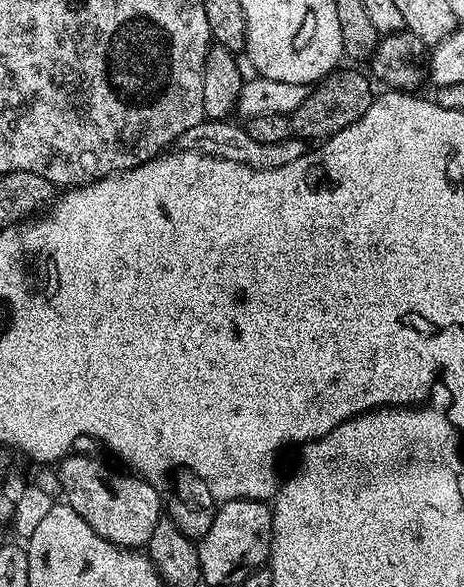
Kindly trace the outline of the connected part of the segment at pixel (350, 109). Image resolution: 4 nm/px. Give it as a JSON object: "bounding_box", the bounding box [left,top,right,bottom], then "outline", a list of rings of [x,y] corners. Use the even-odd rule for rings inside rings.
{"bounding_box":[289,68,375,143],"outline":[[[338,68],[323,80],[316,82],[310,88],[307,99],[303,99],[299,107],[295,107],[295,111],[289,117],[292,136],[300,137],[306,143],[320,143],[343,131],[343,127],[351,127],[351,123],[367,115],[367,107],[371,107],[375,96],[374,82],[364,72],[361,74],[357,69],[345,68]]]}

